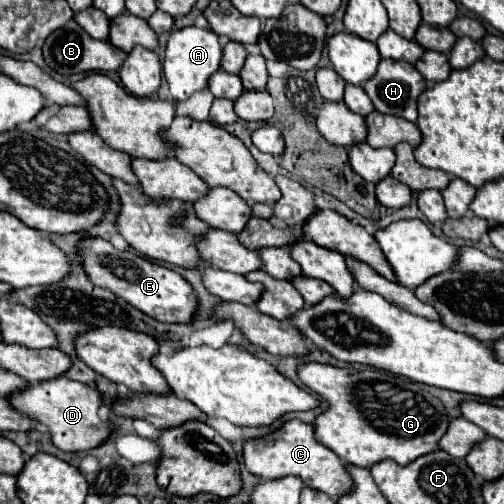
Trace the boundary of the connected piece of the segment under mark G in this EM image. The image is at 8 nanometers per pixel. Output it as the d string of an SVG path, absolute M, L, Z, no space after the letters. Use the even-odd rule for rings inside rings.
M305 363L299 367L299 377L315 395L329 403L329 409L315 421L317 439L349 465L367 469L385 459L407 465L421 455L439 451L439 441L451 423L441 401L425 385L381 369L365 367L355 371Z

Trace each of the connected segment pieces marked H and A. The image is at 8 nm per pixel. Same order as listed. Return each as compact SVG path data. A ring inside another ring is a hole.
M381 59L373 79L363 83L365 93L379 113L417 121L417 97L425 89L425 79L411 63Z
M199 27L173 29L165 47L165 61L163 61L163 73L169 83L173 99L185 101L195 91L207 89L209 77L221 69L219 61L221 61L221 43L213 31L199 29Z

